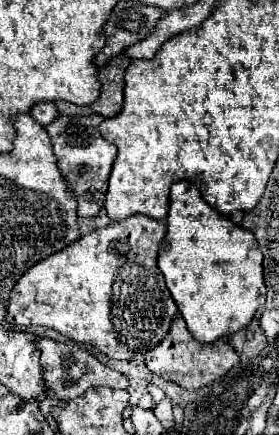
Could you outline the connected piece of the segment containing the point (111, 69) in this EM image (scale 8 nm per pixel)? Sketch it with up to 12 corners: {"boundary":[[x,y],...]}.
{"boundary":[[119,54],[99,70],[101,98],[89,106],[55,102],[61,114],[103,118],[123,106],[129,56]]}

